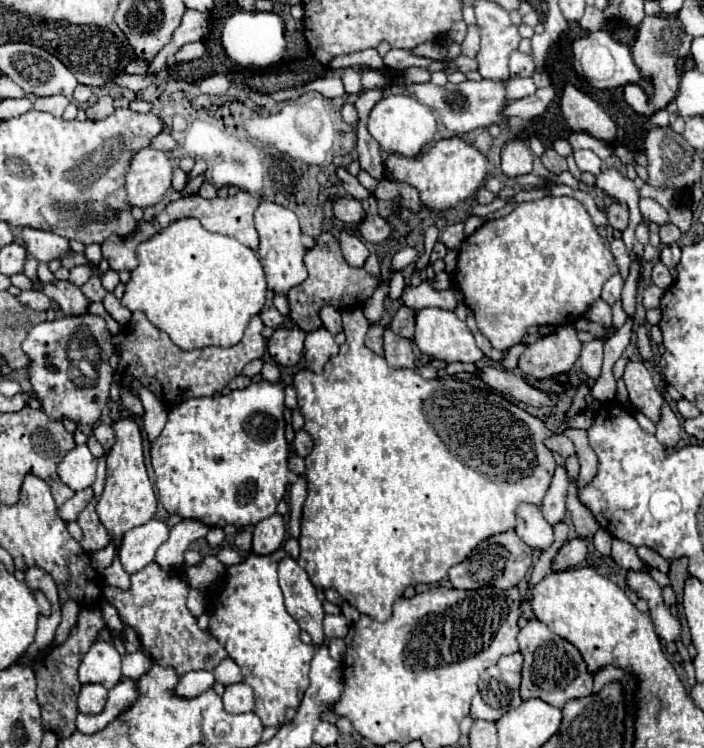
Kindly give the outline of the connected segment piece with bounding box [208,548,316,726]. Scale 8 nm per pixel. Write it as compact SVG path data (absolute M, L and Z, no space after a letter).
M280 548L268 556L250 554L242 564L230 566L222 588L216 592L210 610L210 634L226 648L228 656L240 666L244 682L252 686L256 698L254 714L264 726L282 726L286 708L296 708L306 692L308 670L316 646L300 640L300 626L284 608L284 596L278 586L278 562L286 556Z

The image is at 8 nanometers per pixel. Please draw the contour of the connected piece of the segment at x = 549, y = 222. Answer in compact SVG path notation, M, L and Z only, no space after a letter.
M546 196L518 204L508 216L482 224L466 238L454 270L454 288L460 290L464 304L474 312L478 330L490 340L492 348L508 350L522 342L530 326L564 326L576 322L600 298L604 282L614 274L618 274L616 260L592 224L584 204L570 196Z

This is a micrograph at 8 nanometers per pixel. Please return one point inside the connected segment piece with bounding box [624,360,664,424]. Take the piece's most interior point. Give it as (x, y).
(644, 397)

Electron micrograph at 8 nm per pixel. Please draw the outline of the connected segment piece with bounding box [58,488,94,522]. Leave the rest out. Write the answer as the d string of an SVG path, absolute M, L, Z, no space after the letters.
M86 488L86 490L76 492L62 508L58 508L58 516L60 516L64 522L76 520L78 514L88 506L88 502L90 502L92 496L94 496L94 490L92 490L92 488Z

